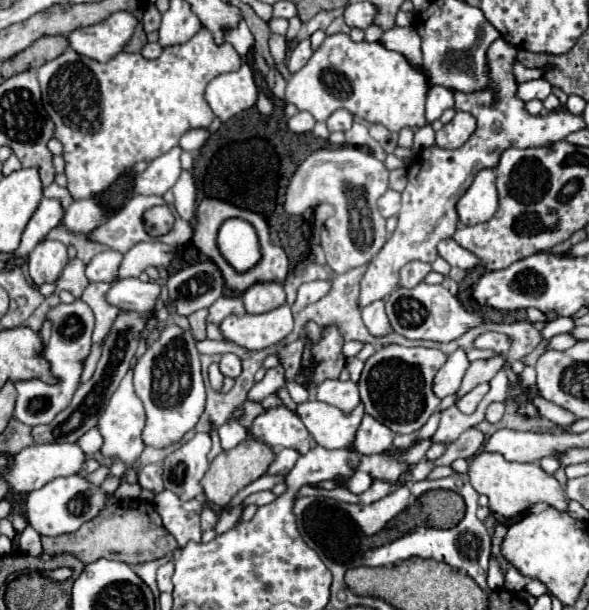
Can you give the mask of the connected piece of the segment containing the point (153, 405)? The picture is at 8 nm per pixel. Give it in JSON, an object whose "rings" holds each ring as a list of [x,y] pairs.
{"rings":[[[170,323],[162,331],[160,339],[138,359],[134,367],[134,391],[146,409],[146,427],[142,431],[144,445],[156,449],[168,447],[178,443],[196,427],[206,407],[206,391],[198,357],[192,333]]]}

